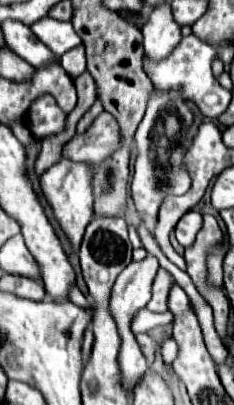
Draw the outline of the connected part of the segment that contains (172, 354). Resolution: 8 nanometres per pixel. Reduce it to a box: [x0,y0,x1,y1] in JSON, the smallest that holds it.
[162,338,180,364]

